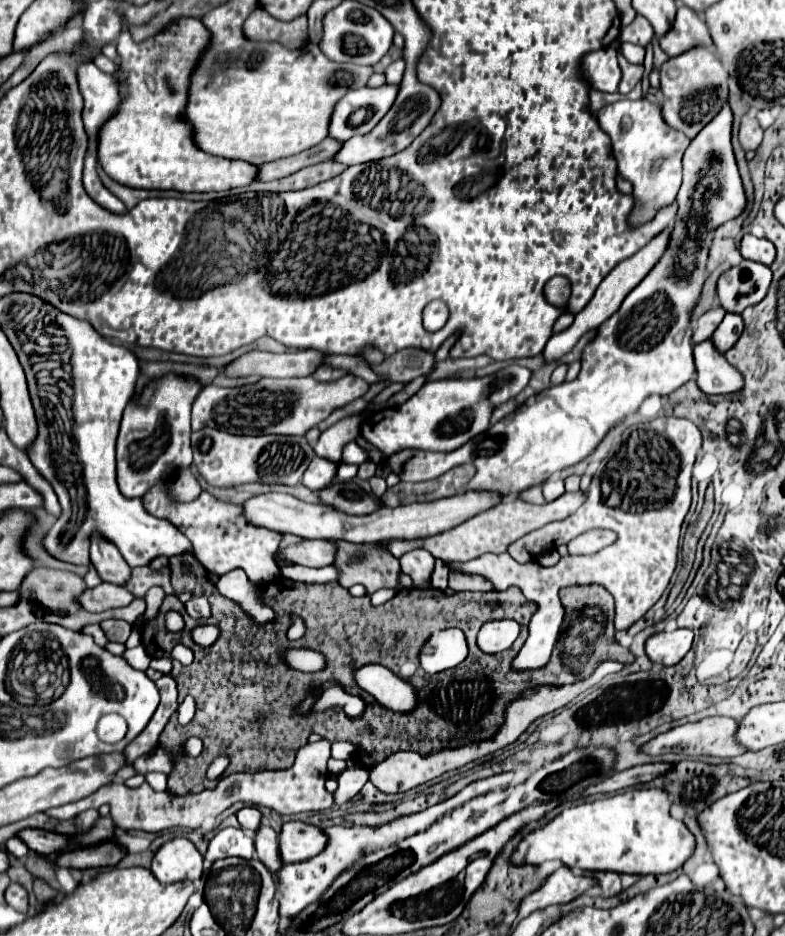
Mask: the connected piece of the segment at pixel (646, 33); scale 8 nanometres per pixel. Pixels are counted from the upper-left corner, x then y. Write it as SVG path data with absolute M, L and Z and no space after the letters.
M637 15L633 23L621 27L621 33L619 33L619 41L631 41L643 47L647 47L653 41L653 37L655 37L655 31L651 23L647 23L647 19L641 15Z

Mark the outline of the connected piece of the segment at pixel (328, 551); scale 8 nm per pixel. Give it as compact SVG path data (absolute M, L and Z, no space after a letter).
M305 541L283 551L283 557L307 567L325 567L331 565L335 551L329 541Z

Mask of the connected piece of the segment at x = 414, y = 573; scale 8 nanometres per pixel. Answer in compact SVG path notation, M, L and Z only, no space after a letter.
M414 549L401 557L401 569L413 577L413 585L421 585L431 577L429 573L433 571L433 559L427 550Z

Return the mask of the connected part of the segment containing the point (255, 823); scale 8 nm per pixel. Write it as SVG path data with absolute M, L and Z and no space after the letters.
M243 807L239 813L237 813L237 819L241 823L243 829L249 829L249 831L257 831L261 827L261 813L259 809L255 807Z

